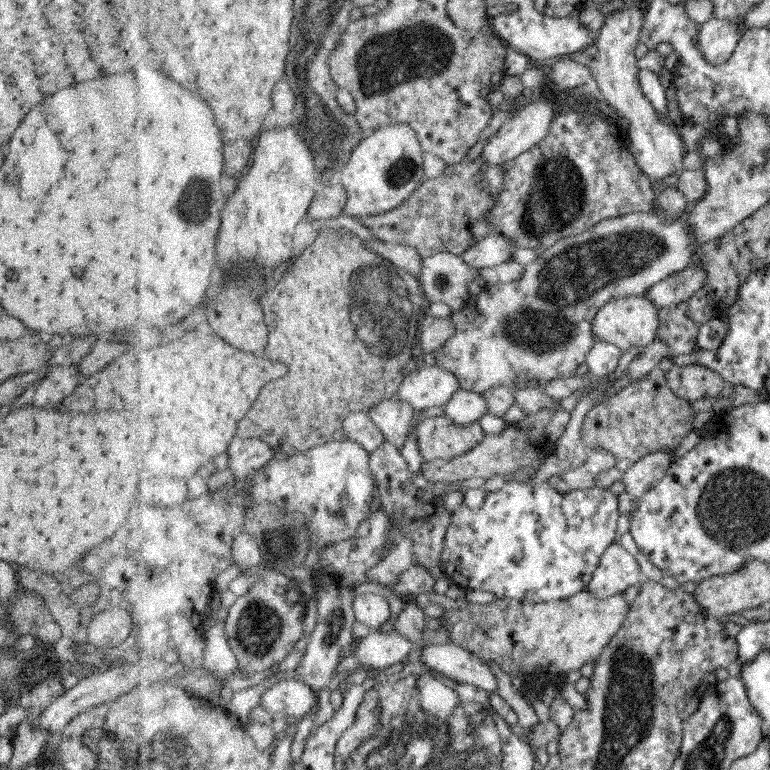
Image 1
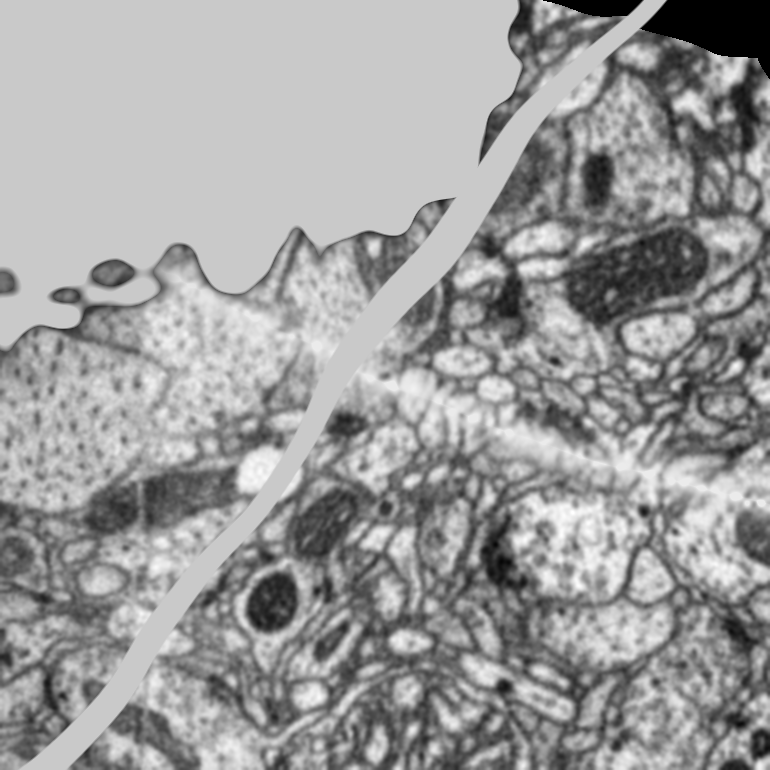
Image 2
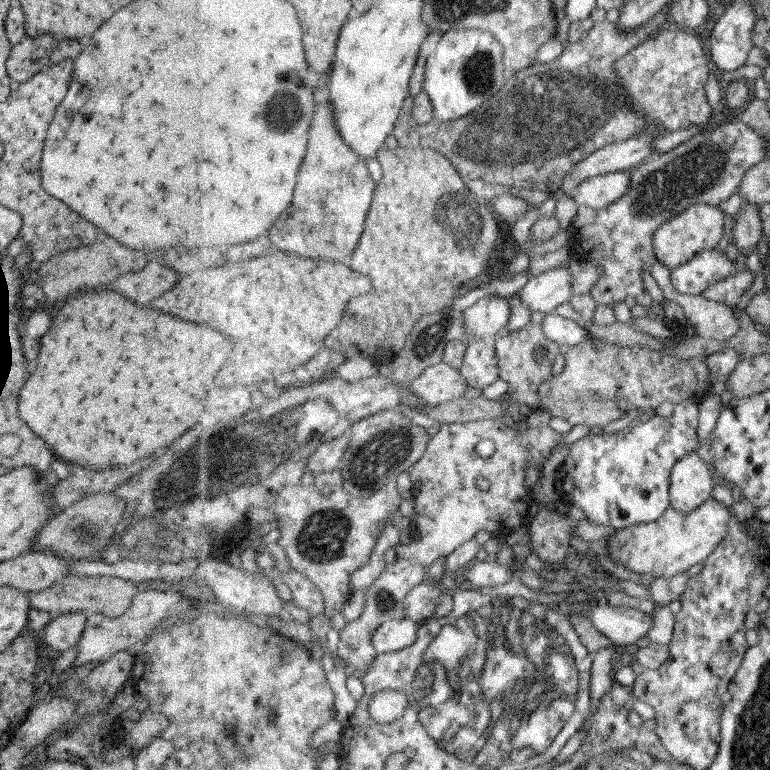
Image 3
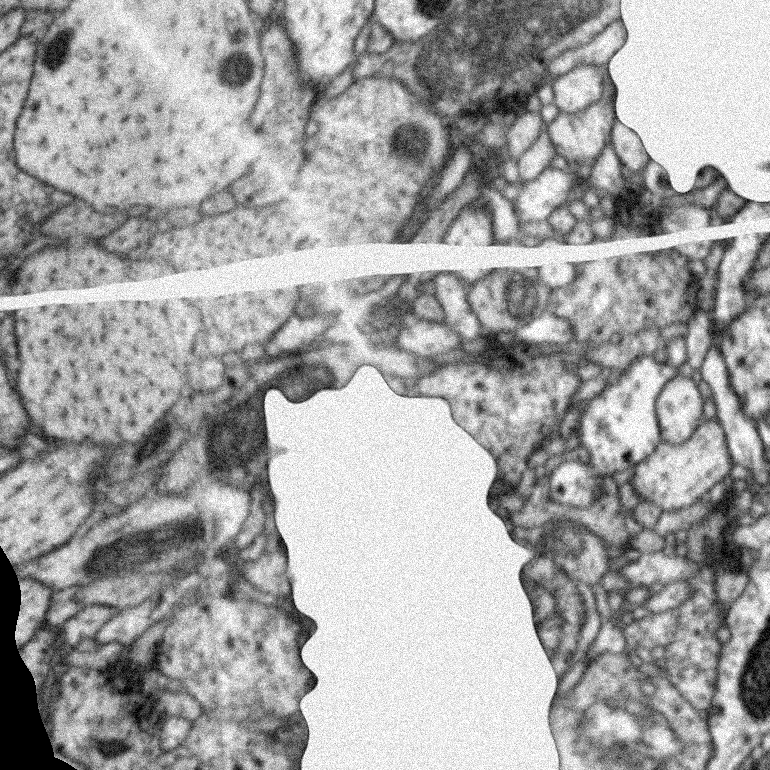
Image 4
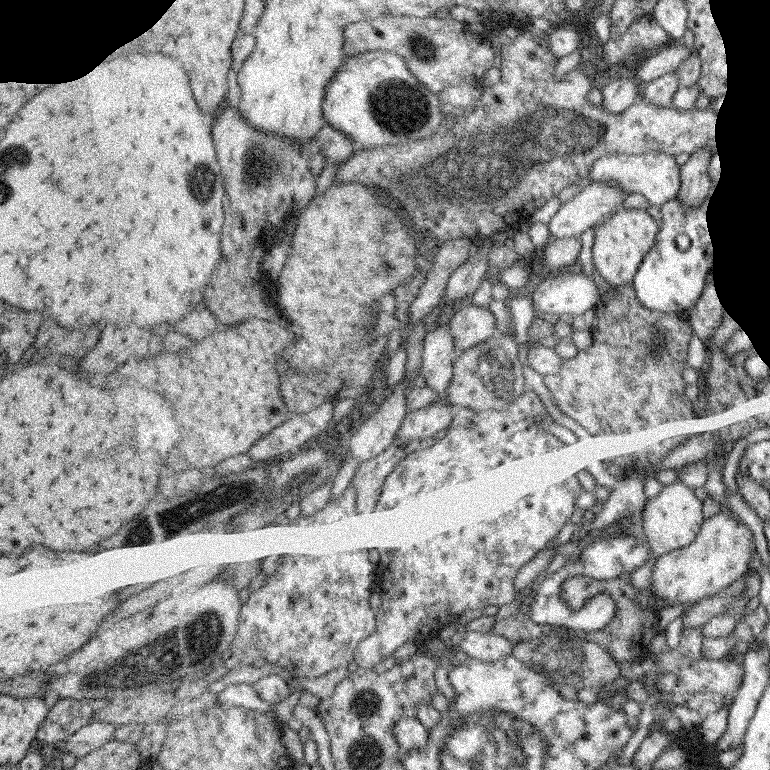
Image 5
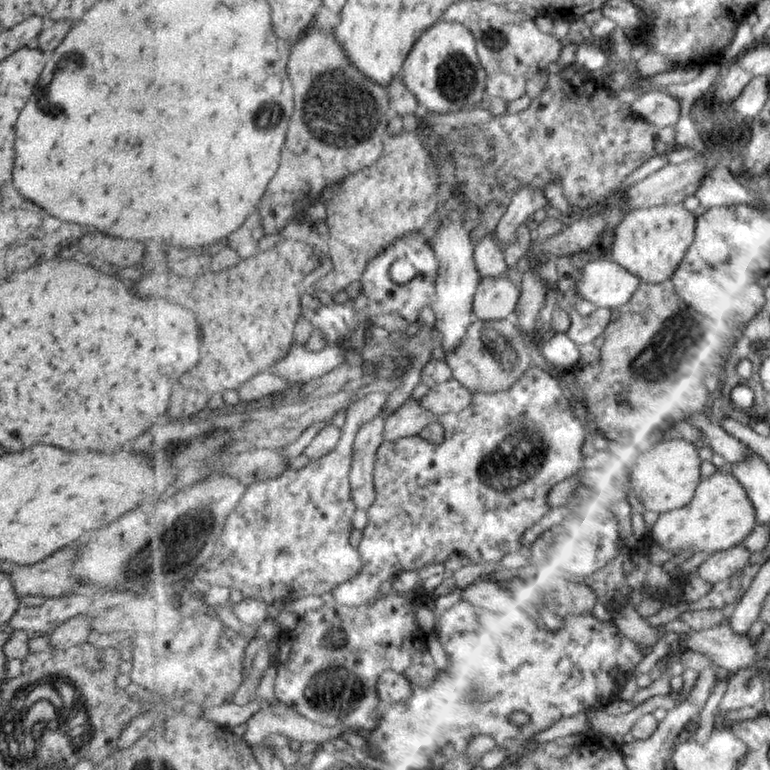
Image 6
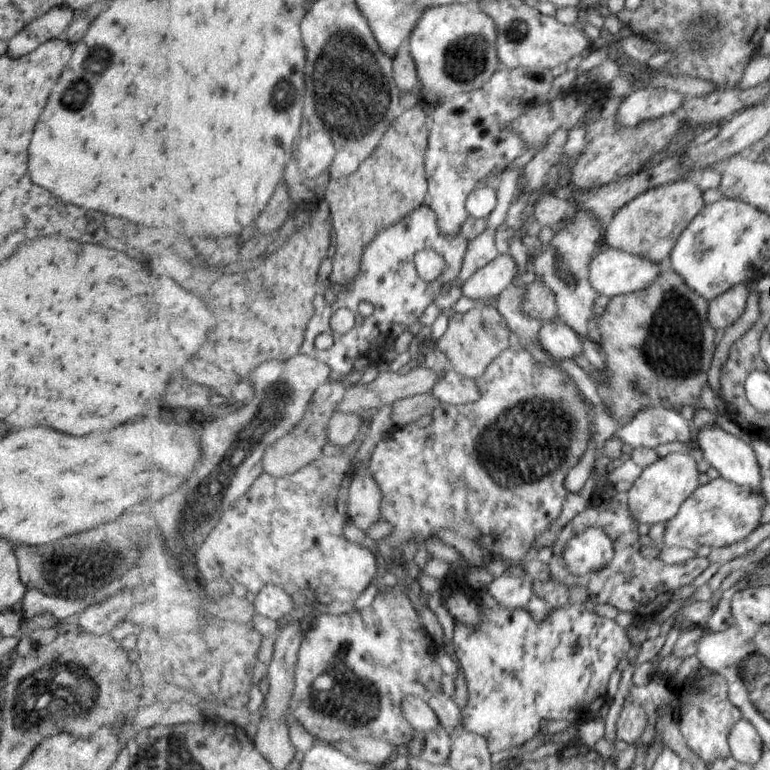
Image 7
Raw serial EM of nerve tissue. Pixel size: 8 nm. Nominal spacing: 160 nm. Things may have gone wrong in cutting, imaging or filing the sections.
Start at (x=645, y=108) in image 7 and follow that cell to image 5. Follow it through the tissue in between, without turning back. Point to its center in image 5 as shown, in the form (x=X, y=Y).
(x=619, y=95)

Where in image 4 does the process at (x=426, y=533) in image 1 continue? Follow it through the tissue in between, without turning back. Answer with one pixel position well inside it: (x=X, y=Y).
(x=461, y=317)

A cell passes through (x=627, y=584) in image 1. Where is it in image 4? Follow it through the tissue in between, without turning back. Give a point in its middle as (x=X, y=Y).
(x=681, y=408)

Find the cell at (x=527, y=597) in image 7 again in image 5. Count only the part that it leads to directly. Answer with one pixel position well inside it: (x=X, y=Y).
(x=488, y=647)

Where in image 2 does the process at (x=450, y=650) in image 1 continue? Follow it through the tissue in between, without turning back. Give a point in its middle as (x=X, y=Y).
(x=559, y=707)

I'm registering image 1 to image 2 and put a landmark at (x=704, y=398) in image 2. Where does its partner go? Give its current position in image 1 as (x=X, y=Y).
(x=682, y=374)

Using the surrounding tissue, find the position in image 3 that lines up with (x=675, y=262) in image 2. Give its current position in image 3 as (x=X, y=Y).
(x=699, y=172)

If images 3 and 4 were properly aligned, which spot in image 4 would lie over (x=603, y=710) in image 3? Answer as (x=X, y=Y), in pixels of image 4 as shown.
(x=595, y=656)

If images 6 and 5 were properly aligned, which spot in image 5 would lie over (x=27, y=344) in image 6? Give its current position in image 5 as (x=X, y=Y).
(x=4, y=441)

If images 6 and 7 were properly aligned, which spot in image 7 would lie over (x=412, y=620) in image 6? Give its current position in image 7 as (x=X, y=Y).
(x=421, y=627)

